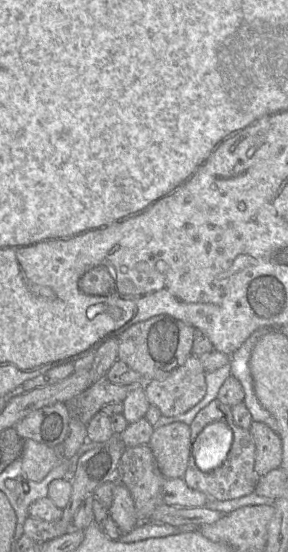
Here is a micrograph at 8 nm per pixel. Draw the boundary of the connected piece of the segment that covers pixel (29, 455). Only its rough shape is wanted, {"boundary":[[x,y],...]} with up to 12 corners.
{"boundary":[[23,441],[22,469],[42,481],[58,464],[53,447]]}

